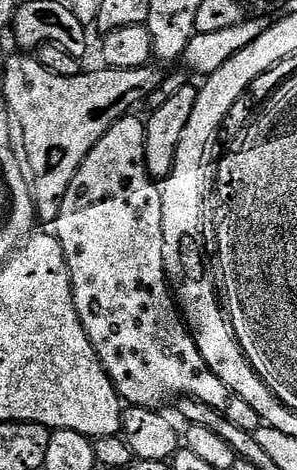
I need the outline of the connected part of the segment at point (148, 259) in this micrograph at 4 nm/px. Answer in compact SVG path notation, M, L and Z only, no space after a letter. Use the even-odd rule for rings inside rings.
M135 114L120 118L100 138L97 146L89 150L65 194L65 202L61 202L61 214L57 214L53 234L61 242L61 250L69 266L77 314L85 326L93 350L119 392L120 401L136 408L159 410L166 400L174 401L182 397L200 400L215 408L241 430L255 433L261 427L257 410L241 402L241 398L237 398L237 394L233 394L229 386L225 386L225 382L221 382L221 378L217 378L217 374L205 366L205 358L201 358L201 350L197 350L195 338L167 283L167 271L163 265L163 194L160 185L147 172L146 133L146 123L138 120Z

